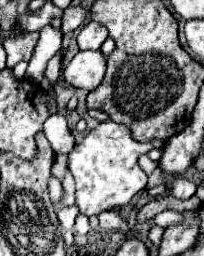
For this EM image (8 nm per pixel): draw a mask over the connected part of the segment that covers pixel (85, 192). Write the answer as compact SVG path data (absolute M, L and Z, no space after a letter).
M112 121L98 123L86 137L68 153L68 168L76 186L76 206L82 215L100 215L106 209L124 207L138 191L146 187L148 175L140 169L138 157L158 147L158 143L138 143L132 139L126 125Z

